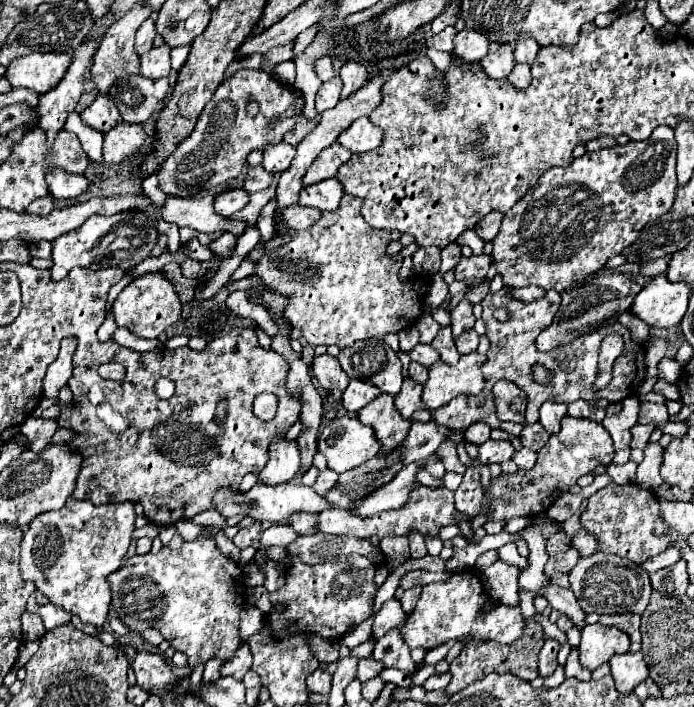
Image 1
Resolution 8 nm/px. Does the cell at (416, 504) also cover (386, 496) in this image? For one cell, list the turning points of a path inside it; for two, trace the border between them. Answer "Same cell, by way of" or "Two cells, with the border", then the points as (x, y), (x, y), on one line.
Two cells, with the border (346, 510), (350, 514), (355, 515), (355, 517), (360, 518), (370, 517), (386, 510), (397, 510), (404, 506), (417, 481)

